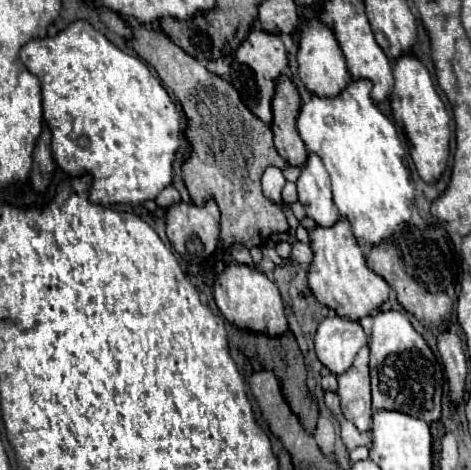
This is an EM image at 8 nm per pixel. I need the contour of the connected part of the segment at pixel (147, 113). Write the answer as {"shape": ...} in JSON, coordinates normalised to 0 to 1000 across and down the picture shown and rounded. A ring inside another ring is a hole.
{"shape":[[[161,45],[119,79],[55,91],[42,109],[42,126],[89,177],[93,262],[110,285],[110,330],[144,372],[166,377],[191,368],[200,377],[191,398],[195,432],[293,436],[314,423],[331,423],[344,402],[365,394],[365,343],[391,300],[391,257],[340,168],[327,164],[293,121],[238,96],[187,45]],[[170,287],[191,291],[191,309],[183,317],[166,313],[161,296]]]}

